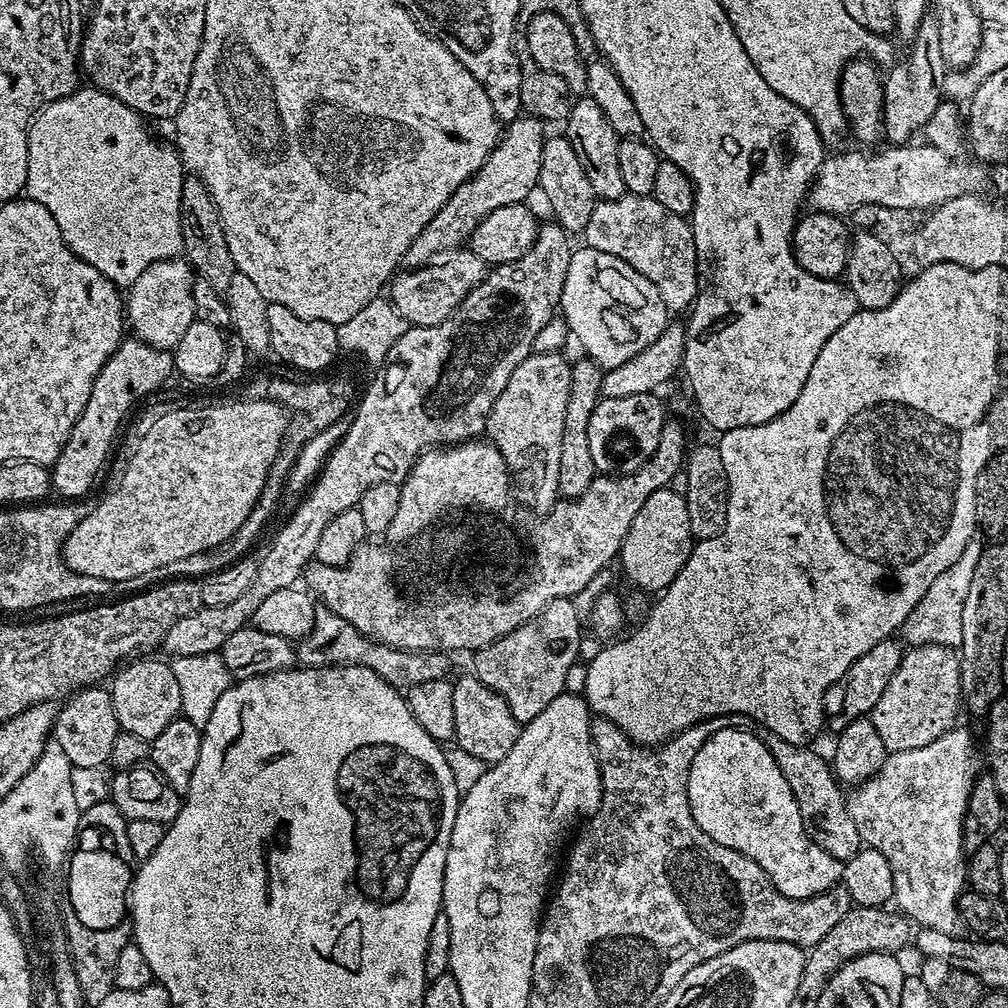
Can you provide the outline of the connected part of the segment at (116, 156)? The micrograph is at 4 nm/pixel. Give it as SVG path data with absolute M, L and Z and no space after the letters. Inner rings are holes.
M95 86L77 87L66 98L55 100L36 113L28 129L28 183L26 185L27 199L38 202L54 214L54 222L58 222L58 230L62 230L62 238L70 246L70 250L78 258L90 262L94 270L106 274L117 286L130 286L152 264L159 264L181 255L183 244L183 226L181 224L182 188L186 177L186 169L180 162L180 153L171 143L160 145L148 133L145 117L130 106L126 106L117 96Z

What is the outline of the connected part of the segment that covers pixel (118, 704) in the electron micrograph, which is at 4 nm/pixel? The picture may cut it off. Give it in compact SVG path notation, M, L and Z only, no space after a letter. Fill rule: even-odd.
M135 660L128 662L133 664L125 663L115 673L117 676L113 678L112 684L110 683L114 714L123 731L152 741L158 738L158 734L162 734L162 730L166 730L166 726L170 726L170 722L174 722L181 715L182 693L172 673L171 663L163 664L160 660Z

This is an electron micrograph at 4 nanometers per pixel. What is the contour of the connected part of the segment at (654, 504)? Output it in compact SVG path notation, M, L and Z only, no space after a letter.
M667 486L651 494L634 522L631 522L621 544L618 563L638 587L656 594L674 582L678 570L682 570L686 558L690 558L693 543L690 514L686 510L683 495Z

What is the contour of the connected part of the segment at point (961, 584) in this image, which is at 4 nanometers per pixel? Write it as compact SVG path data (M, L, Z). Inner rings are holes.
M973 538L966 542L962 554L954 562L954 566L946 566L934 582L922 594L918 606L906 618L902 629L902 640L905 645L937 644L943 648L955 649L962 638L962 605L966 602L966 593L970 591L970 581L974 578L974 566L978 566L978 558L986 547L985 541Z

